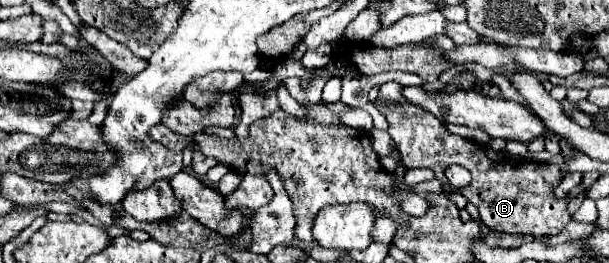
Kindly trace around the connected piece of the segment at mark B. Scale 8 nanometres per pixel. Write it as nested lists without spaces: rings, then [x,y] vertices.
[[[400,83],[380,85],[376,107],[386,117],[388,133],[398,145],[402,163],[406,167],[428,167],[444,185],[444,169],[452,163],[458,163],[472,173],[470,185],[457,191],[478,207],[484,225],[490,225],[492,229],[504,233],[532,235],[558,235],[562,227],[568,225],[568,203],[570,199],[580,197],[584,193],[584,187],[578,185],[576,189],[572,189],[570,195],[556,197],[554,187],[560,185],[562,179],[562,171],[558,165],[538,163],[526,157],[514,157],[506,151],[494,151],[490,145],[468,141],[448,133],[442,121],[438,121],[432,113],[426,113],[426,109],[418,105],[406,105],[406,101],[402,101]]]

